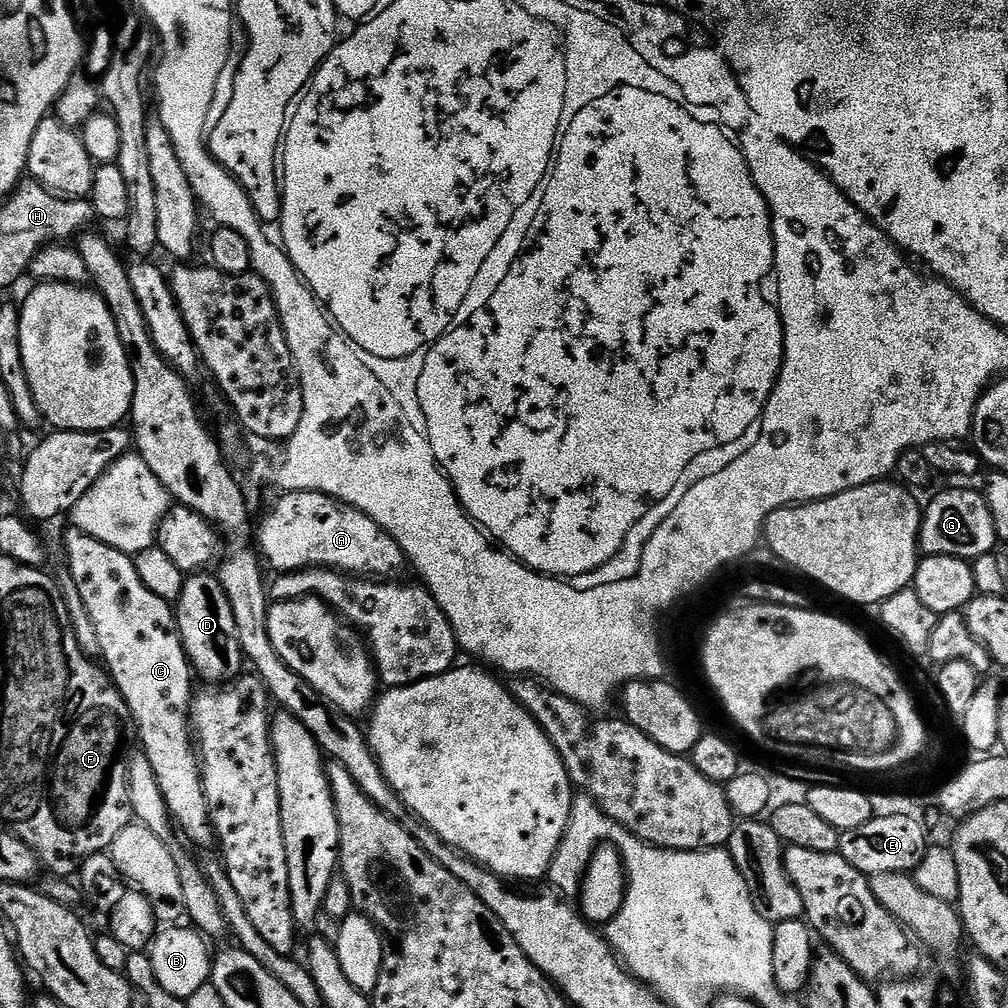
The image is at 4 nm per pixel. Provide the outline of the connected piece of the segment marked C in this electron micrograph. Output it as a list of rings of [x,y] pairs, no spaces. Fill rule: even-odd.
[[[75,530],[65,534],[64,552],[68,555],[68,572],[72,575],[71,587],[78,590],[90,614],[90,622],[94,622],[103,667],[126,702],[131,723],[136,723],[136,732],[144,743],[141,744],[142,750],[146,758],[150,758],[150,766],[154,766],[154,778],[158,778],[158,790],[162,790],[162,798],[166,798],[169,817],[179,831],[180,828],[184,831],[184,836],[190,843],[197,844],[200,848],[213,847],[216,844],[216,834],[212,831],[212,820],[208,817],[204,781],[194,751],[194,740],[190,735],[189,708],[194,695],[194,673],[184,652],[184,644],[180,641],[173,605],[158,598],[158,594],[150,594],[150,590],[142,586],[136,561],[127,552],[114,550],[90,538],[85,532]]]

